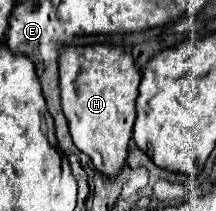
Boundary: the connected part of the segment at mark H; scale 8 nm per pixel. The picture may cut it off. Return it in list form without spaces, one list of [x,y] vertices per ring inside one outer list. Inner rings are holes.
[[[59,46],[61,110],[69,122],[73,144],[93,160],[101,174],[115,176],[127,158],[139,82],[141,72],[123,46]]]

